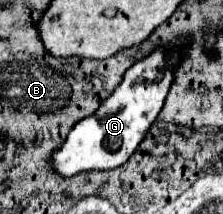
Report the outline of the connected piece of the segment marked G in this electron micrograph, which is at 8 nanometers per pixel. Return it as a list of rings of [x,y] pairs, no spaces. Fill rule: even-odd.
[[[157,50],[149,58],[131,66],[115,94],[99,106],[97,114],[75,124],[61,148],[49,156],[51,170],[63,178],[69,178],[89,170],[113,170],[127,162],[163,108],[167,90],[173,82],[173,66],[177,58],[177,50]]]

